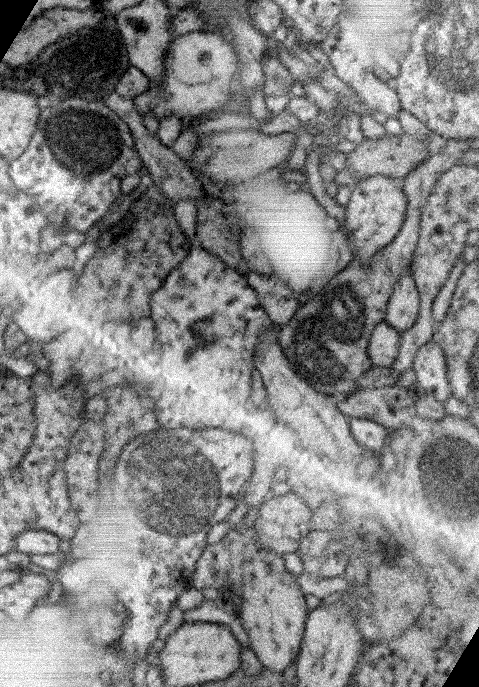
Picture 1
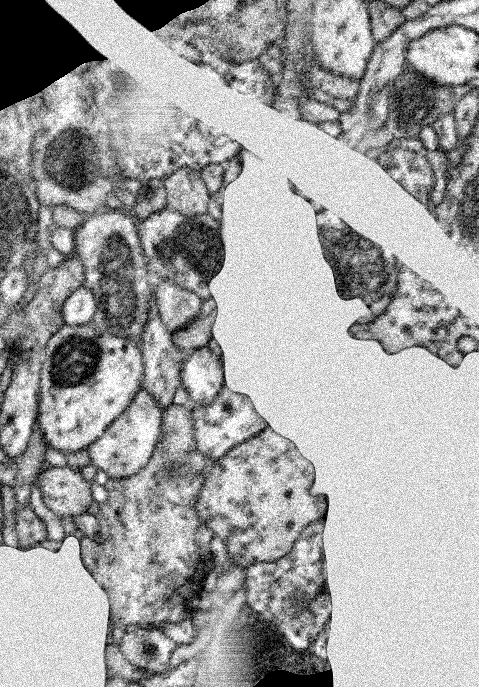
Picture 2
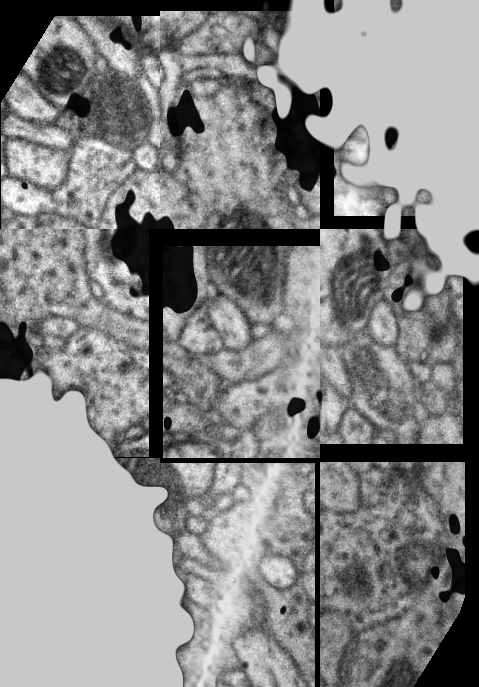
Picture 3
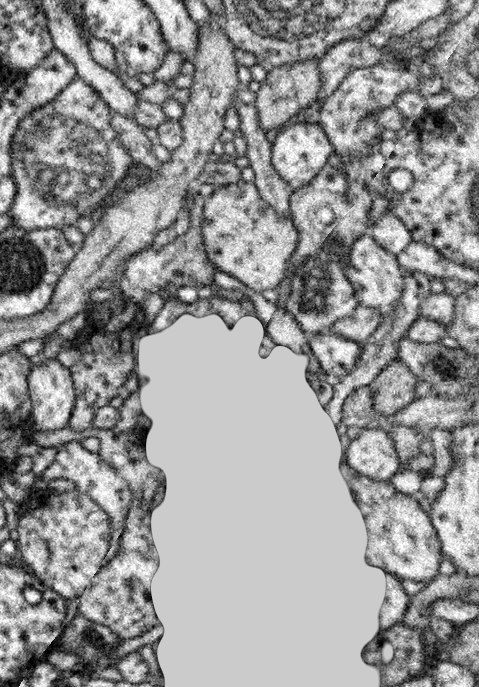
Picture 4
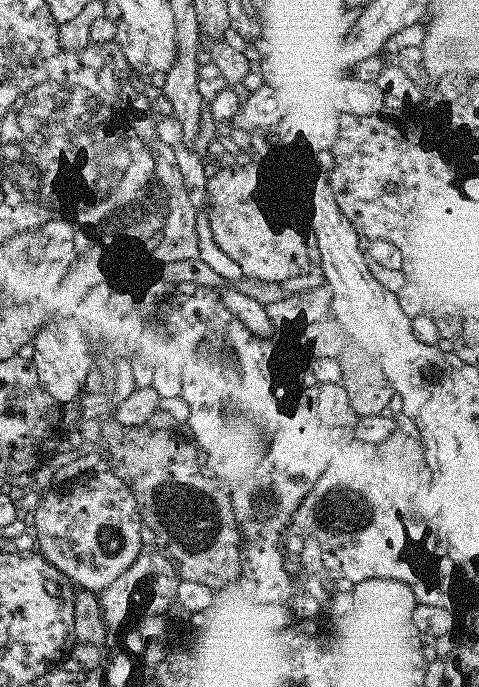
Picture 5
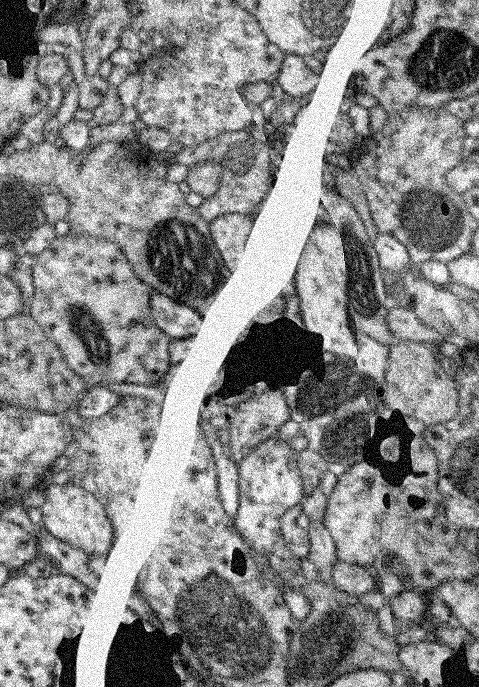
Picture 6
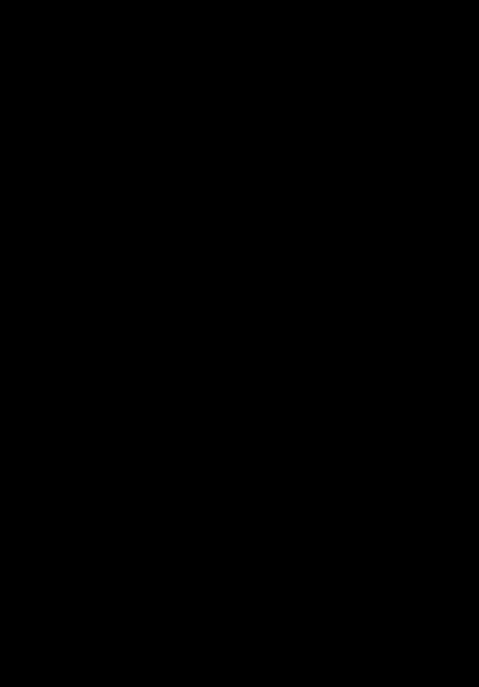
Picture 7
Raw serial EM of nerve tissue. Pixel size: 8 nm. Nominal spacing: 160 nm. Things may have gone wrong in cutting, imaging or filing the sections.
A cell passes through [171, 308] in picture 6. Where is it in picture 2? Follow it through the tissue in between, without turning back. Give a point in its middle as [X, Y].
[202, 373]

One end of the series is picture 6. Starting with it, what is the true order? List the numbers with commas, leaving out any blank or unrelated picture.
6, 3, 2, 1, 4, 5

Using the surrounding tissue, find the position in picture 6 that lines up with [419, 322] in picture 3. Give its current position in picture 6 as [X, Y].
[410, 228]

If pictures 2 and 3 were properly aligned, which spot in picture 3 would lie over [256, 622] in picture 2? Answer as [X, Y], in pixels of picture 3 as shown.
[119, 129]

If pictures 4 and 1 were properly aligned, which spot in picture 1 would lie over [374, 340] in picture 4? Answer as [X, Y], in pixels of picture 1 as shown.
[336, 412]

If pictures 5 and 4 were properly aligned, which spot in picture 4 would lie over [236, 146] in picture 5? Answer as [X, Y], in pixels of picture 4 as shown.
[237, 161]

